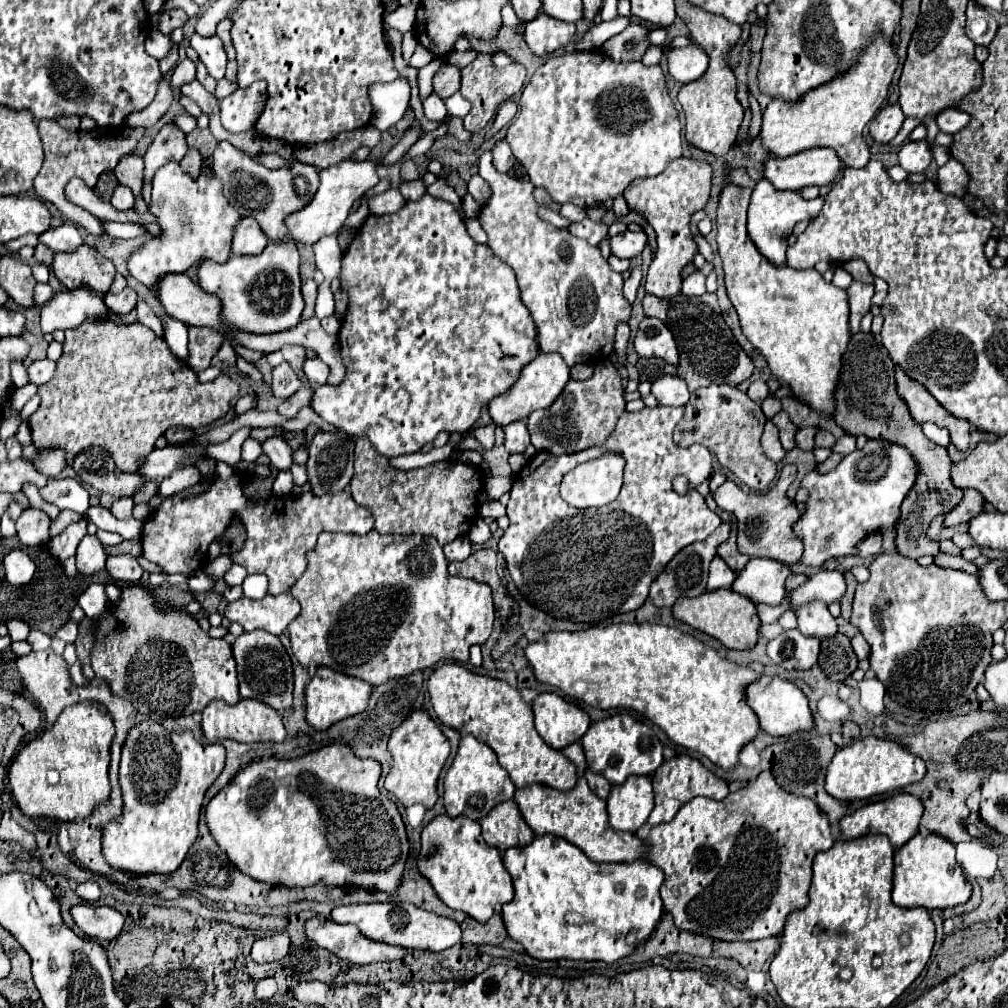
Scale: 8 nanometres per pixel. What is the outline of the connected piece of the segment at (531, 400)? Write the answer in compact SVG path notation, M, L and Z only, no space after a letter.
M539 353L537 359L525 367L521 377L513 383L513 387L509 391L505 391L489 401L487 411L493 419L493 423L501 425L501 427L505 427L513 421L527 419L531 411L549 407L557 399L557 395L563 391L567 381L569 381L569 367L563 363L563 357L559 357L555 353Z

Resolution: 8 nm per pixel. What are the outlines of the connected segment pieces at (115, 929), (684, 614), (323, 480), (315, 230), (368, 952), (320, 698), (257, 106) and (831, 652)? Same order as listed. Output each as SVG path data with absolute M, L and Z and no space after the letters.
M75 905L71 909L75 923L91 939L115 939L125 923L125 917L107 905Z
M717 589L693 599L679 599L679 603L673 607L673 613L683 623L719 639L727 649L751 649L757 643L761 619L757 615L755 603L749 597L735 593L733 589Z
M319 431L307 445L309 485L317 495L345 489L353 477L353 437L343 431Z
M349 157L349 159L339 161L337 165L323 169L321 171L321 185L319 185L319 191L315 193L315 199L307 207L297 211L295 215L287 217L287 227L289 227L291 239L295 239L297 243L313 245L317 239L335 233L343 225L343 221L347 219L353 203L357 199L361 199L365 195L365 191L369 191L371 187L375 187L379 183L377 165L379 163L371 161L371 159L357 161L357 159Z
M317 915L305 921L305 935L319 947L355 965L403 959L405 955L403 947L373 941L365 937L355 925L341 925L333 919L321 921Z
M319 667L313 675L313 679L309 681L309 685L305 689L305 695L307 695L307 701L305 701L307 723L317 731L323 731L323 729L329 729L333 723L337 723L345 717L363 713L367 709L367 703L369 703L371 685L363 679L347 677L343 673L337 673L331 667Z
M253 83L221 99L221 123L231 133L251 131L265 103L265 83Z
M833 635L821 641L819 667L833 681L845 681L857 669L857 655L847 635Z

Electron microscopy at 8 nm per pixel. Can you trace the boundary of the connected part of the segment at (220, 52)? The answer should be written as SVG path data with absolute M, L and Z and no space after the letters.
M191 35L189 39L191 47L199 53L199 59L205 63L207 71L211 77L217 81L225 77L225 65L227 65L227 55L223 49L223 43L219 37L201 37L201 35Z

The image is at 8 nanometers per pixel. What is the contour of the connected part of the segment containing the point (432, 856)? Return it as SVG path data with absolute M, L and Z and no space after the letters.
M439 815L427 827L423 827L423 831L421 831L421 853L417 857L417 869L433 885L437 897L447 907L465 911L467 915L471 915L479 923L485 923L493 915L493 911L499 911L501 905L511 901L515 895L511 875L503 867L501 851L487 845L481 837L481 825L473 819L463 817L463 815L455 817L455 819L451 819L449 815Z

